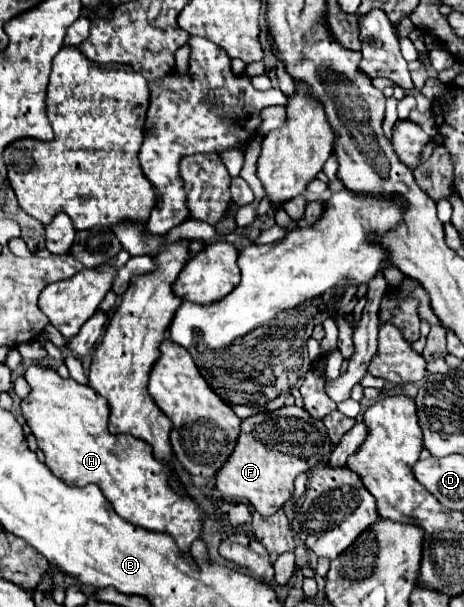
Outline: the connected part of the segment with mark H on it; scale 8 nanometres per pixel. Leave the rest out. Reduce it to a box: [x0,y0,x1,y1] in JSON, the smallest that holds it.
[21,365,205,553]

